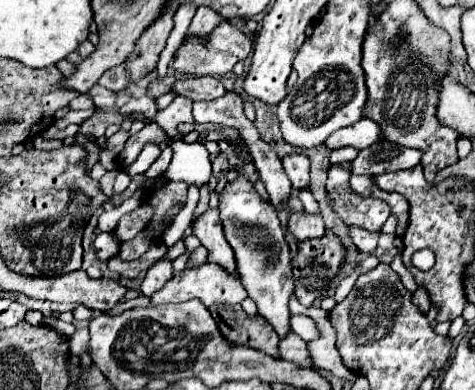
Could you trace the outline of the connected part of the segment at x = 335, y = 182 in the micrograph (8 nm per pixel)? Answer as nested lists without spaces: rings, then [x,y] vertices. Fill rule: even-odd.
[[[333,166],[325,184],[327,200],[339,218],[347,226],[359,226],[371,232],[379,232],[385,220],[389,218],[389,206],[379,198],[361,198],[349,186],[351,168]]]

